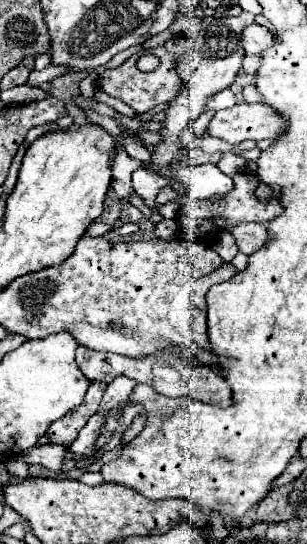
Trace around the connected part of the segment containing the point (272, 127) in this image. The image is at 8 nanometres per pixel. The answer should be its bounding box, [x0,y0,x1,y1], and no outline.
[209,102,287,144]

